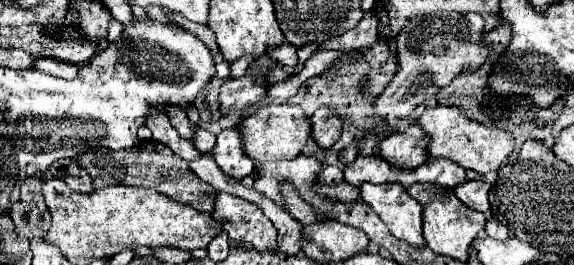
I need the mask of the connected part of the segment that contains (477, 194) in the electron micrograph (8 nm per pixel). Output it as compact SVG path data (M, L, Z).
M465 181L459 187L455 187L453 191L459 197L459 201L463 201L469 209L489 213L491 211L489 189L491 189L491 185L485 181Z

